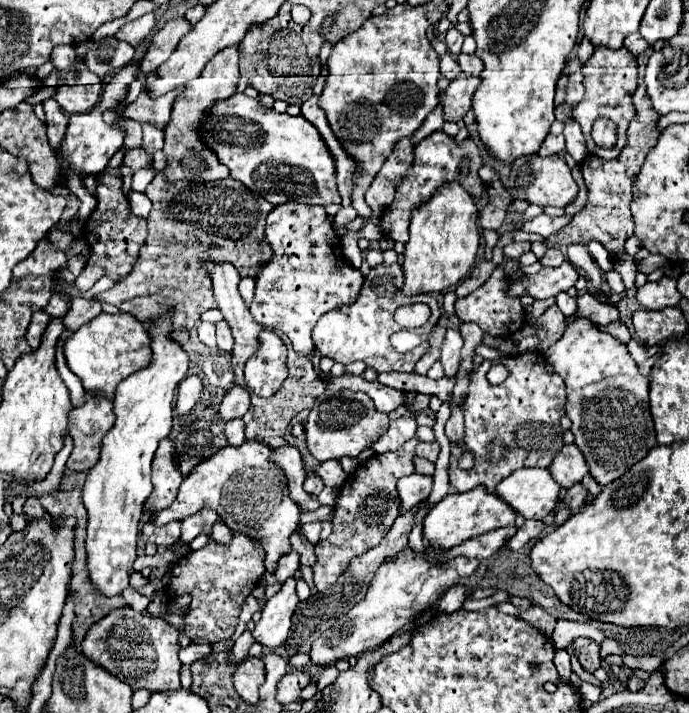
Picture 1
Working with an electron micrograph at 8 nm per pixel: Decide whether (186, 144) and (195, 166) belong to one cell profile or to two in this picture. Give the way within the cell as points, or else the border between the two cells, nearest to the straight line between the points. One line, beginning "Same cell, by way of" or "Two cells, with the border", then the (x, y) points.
Same cell, by way of (197, 148)

